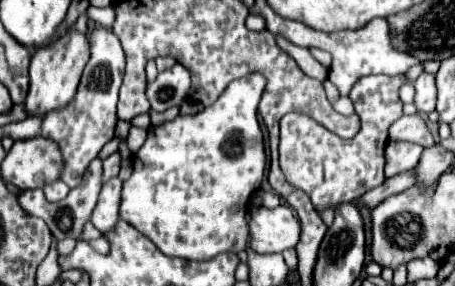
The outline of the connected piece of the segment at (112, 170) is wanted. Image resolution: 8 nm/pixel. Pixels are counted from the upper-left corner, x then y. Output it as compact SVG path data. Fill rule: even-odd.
M117 151L117 153L109 155L109 157L103 161L103 179L109 181L111 177L119 175L119 169L121 169L121 155L119 155L119 151Z

